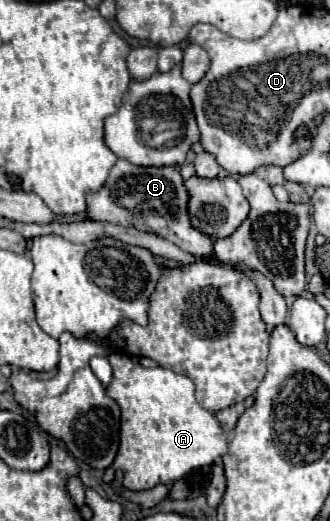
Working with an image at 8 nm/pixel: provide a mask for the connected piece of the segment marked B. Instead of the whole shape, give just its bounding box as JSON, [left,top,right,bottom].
[87,159,213,255]

